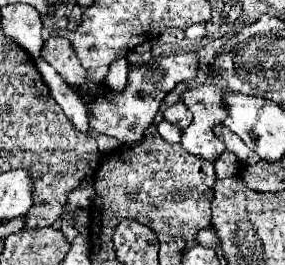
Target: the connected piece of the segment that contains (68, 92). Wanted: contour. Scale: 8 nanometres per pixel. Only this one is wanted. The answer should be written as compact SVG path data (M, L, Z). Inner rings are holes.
M41 57L35 61L37 71L41 73L43 81L47 83L53 99L61 105L65 117L71 121L73 127L77 127L77 131L87 133L89 131L89 119L87 119L87 107L81 101L81 95L75 87L71 87L47 61L43 61Z

